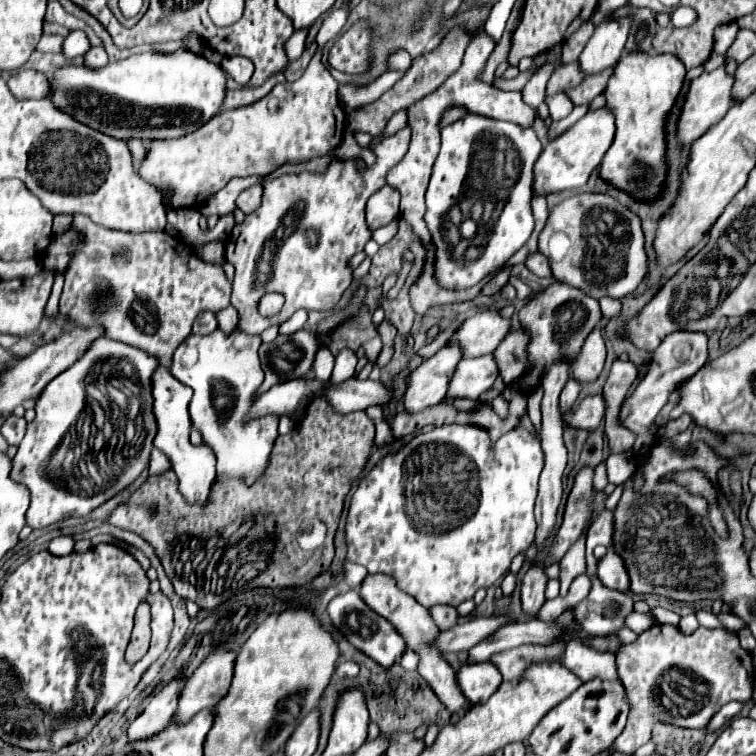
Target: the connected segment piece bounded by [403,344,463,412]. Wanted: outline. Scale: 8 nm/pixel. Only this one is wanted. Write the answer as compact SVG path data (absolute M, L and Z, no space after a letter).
M447 344L431 358L423 360L409 376L407 392L403 394L403 404L407 412L419 412L423 408L435 406L447 394L449 382L455 374L455 368L463 356L459 344Z

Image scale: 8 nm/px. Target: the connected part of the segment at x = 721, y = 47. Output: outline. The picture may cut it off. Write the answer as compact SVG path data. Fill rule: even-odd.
M735 22L731 24L721 24L717 30L715 30L715 50L717 54L725 54L727 48L733 44L735 36L739 32L739 26Z

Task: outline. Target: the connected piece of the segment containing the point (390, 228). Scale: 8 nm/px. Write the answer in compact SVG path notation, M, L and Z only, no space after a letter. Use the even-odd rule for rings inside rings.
M395 218L395 220L393 220L391 224L387 224L387 226L377 228L377 230L373 232L373 238L383 246L383 244L387 244L387 242L391 242L391 240L395 238L397 230L399 230L399 218Z

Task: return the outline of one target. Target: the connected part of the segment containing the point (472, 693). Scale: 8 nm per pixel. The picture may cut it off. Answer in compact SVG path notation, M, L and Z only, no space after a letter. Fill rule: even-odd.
M465 664L457 672L457 682L461 684L461 692L465 692L471 704L479 704L481 700L489 700L491 694L497 692L503 682L501 674L493 664Z

